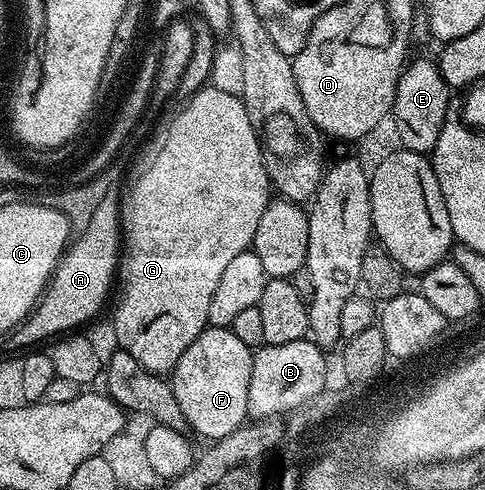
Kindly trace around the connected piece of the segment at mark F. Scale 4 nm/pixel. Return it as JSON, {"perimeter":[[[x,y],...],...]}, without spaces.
{"perimeter":[[[204,328],[194,342],[181,354],[177,366],[169,373],[169,383],[177,402],[181,405],[181,414],[185,414],[187,427],[199,436],[208,436],[214,442],[233,434],[248,419],[247,403],[249,402],[249,374],[253,350],[237,338],[230,328]]]}

